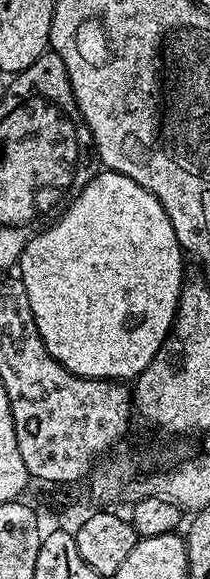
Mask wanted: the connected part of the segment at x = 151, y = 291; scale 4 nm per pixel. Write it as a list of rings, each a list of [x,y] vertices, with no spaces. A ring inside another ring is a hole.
[[[101,169],[94,174],[93,180],[79,193],[79,197],[75,197],[72,203],[60,212],[59,218],[53,222],[48,224],[50,227],[46,231],[41,231],[38,235],[36,232],[26,243],[25,250],[19,256],[19,268],[21,267],[19,278],[21,284],[27,289],[27,301],[31,301],[33,320],[39,329],[39,337],[43,341],[47,353],[51,353],[51,357],[55,357],[55,361],[59,361],[59,365],[66,367],[71,374],[84,379],[136,380],[137,376],[143,373],[143,369],[147,369],[147,365],[151,365],[151,357],[155,357],[155,353],[159,353],[163,341],[169,336],[169,330],[172,329],[177,316],[181,285],[187,278],[187,272],[185,272],[187,259],[175,237],[175,229],[171,225],[163,205],[159,205],[157,198],[151,193],[147,193],[147,189],[143,189],[143,185],[131,181],[131,177],[127,177],[123,173]]]

